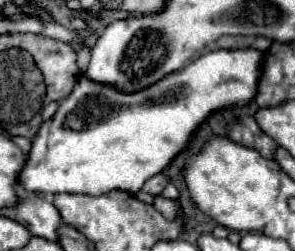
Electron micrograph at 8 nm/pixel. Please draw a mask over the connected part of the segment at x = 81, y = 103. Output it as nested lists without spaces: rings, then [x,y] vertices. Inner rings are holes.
[[[214,49],[206,55],[196,57],[184,69],[164,75],[156,85],[140,89],[136,93],[120,93],[114,85],[100,85],[80,77],[72,93],[60,103],[58,111],[48,123],[42,123],[38,135],[32,139],[32,149],[28,161],[20,173],[20,185],[28,191],[40,193],[86,193],[86,195],[104,195],[112,189],[126,193],[136,193],[142,189],[144,181],[162,173],[176,155],[180,155],[196,129],[216,111],[230,109],[232,105],[244,107],[254,101],[256,85],[260,81],[260,49]],[[76,115],[82,123],[80,129],[66,125],[66,119]]]

